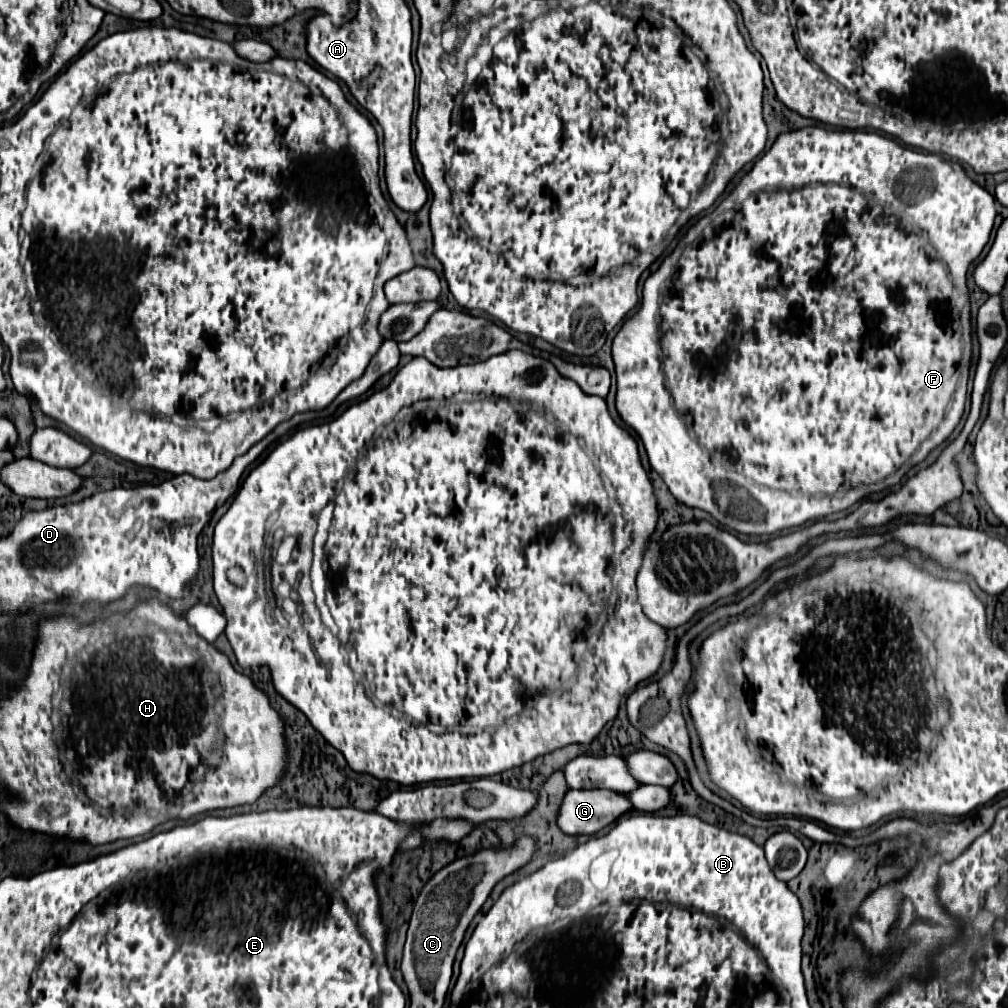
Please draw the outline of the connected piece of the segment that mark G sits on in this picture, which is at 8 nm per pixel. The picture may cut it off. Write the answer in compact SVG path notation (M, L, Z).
M570 789L558 813L558 827L568 835L594 835L630 809L630 799L624 793Z

